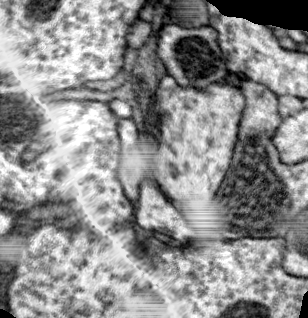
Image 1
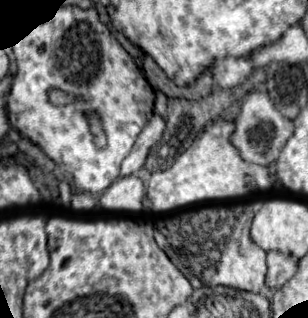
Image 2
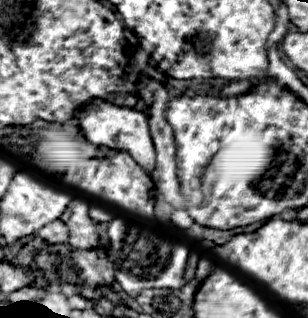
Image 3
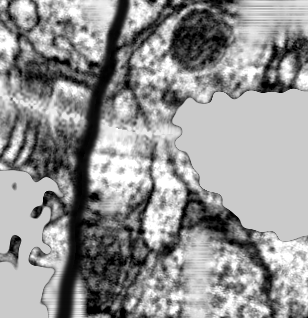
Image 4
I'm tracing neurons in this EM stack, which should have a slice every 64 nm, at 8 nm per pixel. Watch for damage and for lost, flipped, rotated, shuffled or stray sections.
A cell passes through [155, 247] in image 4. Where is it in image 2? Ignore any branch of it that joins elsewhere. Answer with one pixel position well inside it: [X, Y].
[122, 198]

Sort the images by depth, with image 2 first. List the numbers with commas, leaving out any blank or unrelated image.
2, 1, 3, 4

